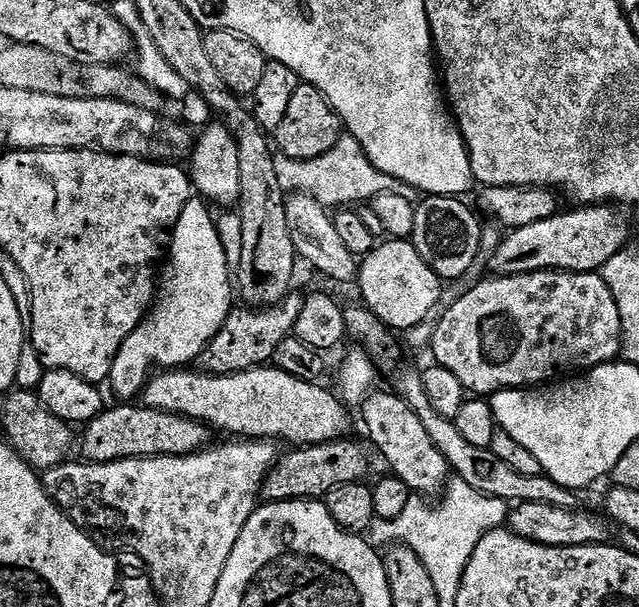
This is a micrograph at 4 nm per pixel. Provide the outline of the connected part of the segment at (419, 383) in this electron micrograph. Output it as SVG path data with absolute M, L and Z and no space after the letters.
M409 367L403 368L391 387L418 414L424 428L427 429L428 436L434 442L435 449L439 449L439 453L443 453L443 457L449 463L450 472L456 478L467 481L467 485L471 485L471 489L479 489L479 493L491 497L494 501L501 502L502 499L503 502L509 503L508 505L542 503L543 505L553 505L555 507L572 508L574 506L574 492L560 487L548 475L544 473L540 475L515 473L515 469L511 469L511 465L506 465L504 461L499 461L499 457L495 457L492 449L467 445L467 441L463 441L463 433L459 433L456 422L441 416L432 407L420 370L412 371Z

